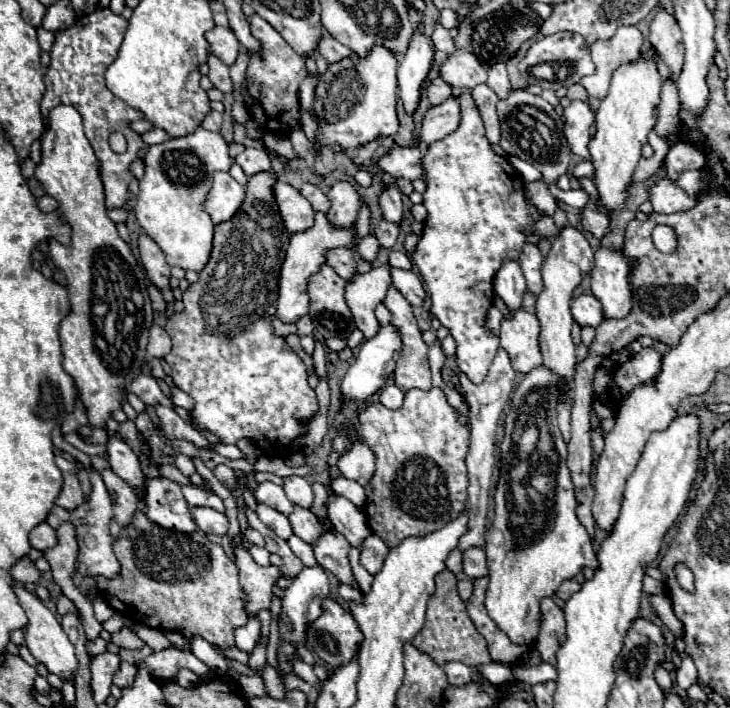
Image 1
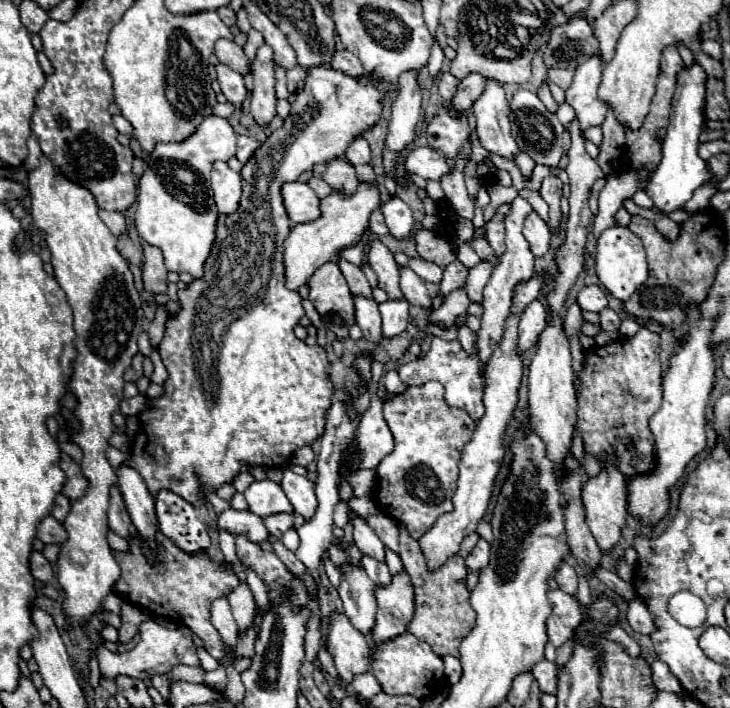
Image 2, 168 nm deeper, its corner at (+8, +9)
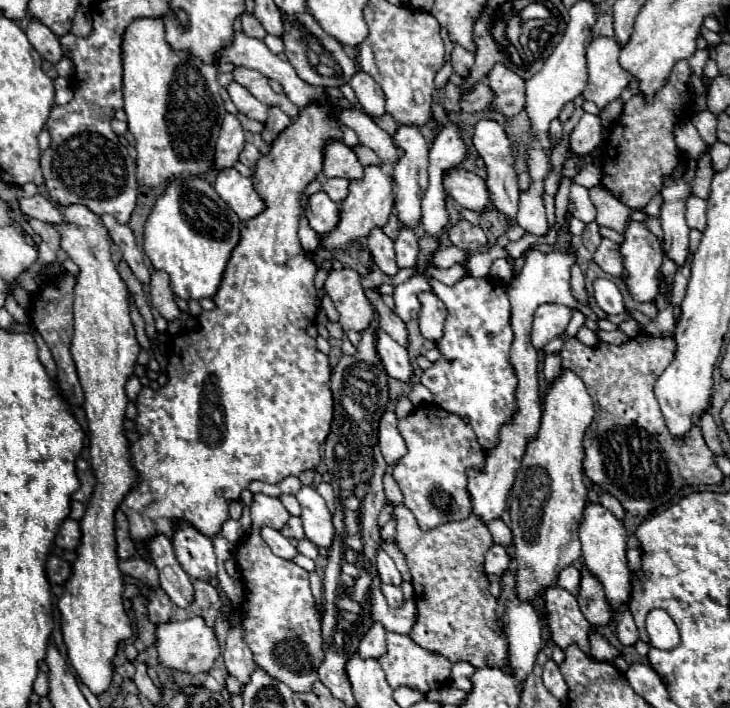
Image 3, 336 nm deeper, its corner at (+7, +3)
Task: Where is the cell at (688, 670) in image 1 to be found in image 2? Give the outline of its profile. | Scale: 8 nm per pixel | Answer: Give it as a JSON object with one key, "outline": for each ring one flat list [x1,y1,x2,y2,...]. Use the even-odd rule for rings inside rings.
{"outline":[[655,661,651,663,651,671,653,671,653,685,659,691,681,691,679,681,675,681,675,675,671,673,671,669,667,669,667,665,663,665,663,661]]}

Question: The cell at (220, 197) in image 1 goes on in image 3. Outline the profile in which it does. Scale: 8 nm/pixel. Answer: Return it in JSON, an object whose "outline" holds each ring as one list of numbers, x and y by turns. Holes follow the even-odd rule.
{"outline":[[234,167,222,169,216,177,216,191,218,195,236,211,240,221,248,221,264,211,266,203,260,199,258,191,254,189,252,179,242,177]]}

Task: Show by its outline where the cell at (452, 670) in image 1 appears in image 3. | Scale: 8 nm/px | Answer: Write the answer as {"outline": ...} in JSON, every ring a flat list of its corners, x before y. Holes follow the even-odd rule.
{"outline":[[458,661,452,665,452,687,462,689,462,691,472,691,472,675,474,675,476,667,472,667,470,663]]}

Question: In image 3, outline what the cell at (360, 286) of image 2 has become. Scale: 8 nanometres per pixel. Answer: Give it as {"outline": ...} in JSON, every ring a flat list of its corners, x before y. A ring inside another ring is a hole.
{"outline":[[366,289,366,297,370,299,372,307,380,313,380,323,382,323,382,329,394,339,398,341,402,347,408,347,408,329,406,329,406,323,390,309,384,305,384,301,380,301,380,295,372,289]]}

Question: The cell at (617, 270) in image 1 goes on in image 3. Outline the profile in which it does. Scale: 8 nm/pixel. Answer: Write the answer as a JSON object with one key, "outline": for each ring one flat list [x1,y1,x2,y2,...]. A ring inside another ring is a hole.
{"outline":[[630,223,626,229,626,243,620,247,624,255,626,285,636,301,654,301,658,295,658,277,662,267,662,243,660,239,644,225],[650,239,656,239,656,247]]}

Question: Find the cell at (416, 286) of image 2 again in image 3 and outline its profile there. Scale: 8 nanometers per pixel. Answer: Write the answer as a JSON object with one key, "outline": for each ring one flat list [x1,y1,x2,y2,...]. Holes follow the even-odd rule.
{"outline":[[420,293,420,331,426,339,434,341,444,335,444,319,448,315,444,303,434,293]]}

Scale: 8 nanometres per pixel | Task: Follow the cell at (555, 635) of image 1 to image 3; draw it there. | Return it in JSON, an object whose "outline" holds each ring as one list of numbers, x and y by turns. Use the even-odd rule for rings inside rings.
{"outline":[[550,587,546,591,546,607,548,607,548,625,552,641,566,649,576,643,586,655,590,655,590,629,592,625,584,619,580,605,572,593,562,587]]}

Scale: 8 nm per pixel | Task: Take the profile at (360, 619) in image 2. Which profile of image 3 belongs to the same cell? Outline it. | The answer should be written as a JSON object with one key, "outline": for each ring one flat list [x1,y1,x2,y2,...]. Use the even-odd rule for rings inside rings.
{"outline":[[374,623,370,631,364,635,364,639,360,641,358,653,362,659,380,659,384,651,386,651,386,631,380,623]]}

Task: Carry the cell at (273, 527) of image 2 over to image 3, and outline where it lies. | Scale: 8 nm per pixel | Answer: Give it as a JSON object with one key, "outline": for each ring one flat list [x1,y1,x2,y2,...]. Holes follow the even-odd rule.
{"outline":[[290,517,280,533,288,539,296,539,296,541,304,539,304,529,302,529,302,523,300,523,300,517]]}

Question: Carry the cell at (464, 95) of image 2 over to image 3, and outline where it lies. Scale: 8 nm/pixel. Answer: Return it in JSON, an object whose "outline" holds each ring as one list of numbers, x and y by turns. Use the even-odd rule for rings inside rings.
{"outline":[[498,63,488,73,488,85,496,93,492,109,502,113,504,117,518,115,524,109,524,79,502,63]]}

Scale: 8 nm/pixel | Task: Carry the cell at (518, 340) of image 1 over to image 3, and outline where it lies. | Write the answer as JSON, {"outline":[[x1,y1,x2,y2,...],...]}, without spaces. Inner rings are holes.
{"outline":[[546,303,536,309,532,327,532,345,542,349,554,337,560,337,572,319,572,309,558,303]]}

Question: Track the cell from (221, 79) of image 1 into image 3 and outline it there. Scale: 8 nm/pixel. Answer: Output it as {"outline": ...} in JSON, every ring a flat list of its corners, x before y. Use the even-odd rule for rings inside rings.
{"outline":[[234,81,226,89,228,89,230,99,234,101,234,105,238,107,238,111,242,115,246,115,248,119,256,119,260,123,266,123,266,119,268,119,268,105,260,103,250,91,246,91,242,85,238,85]]}

